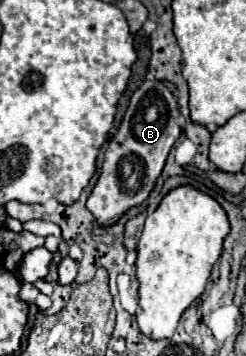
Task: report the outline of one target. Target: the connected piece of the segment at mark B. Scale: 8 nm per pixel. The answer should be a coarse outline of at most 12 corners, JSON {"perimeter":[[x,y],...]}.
{"perimeter":[[144,80],[86,208],[102,228],[146,202],[180,138],[178,104]]}

